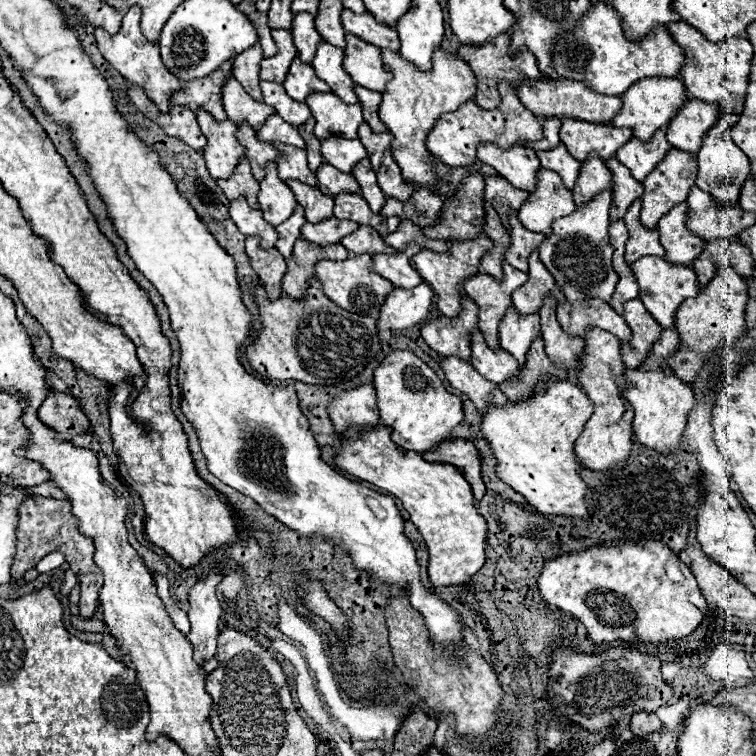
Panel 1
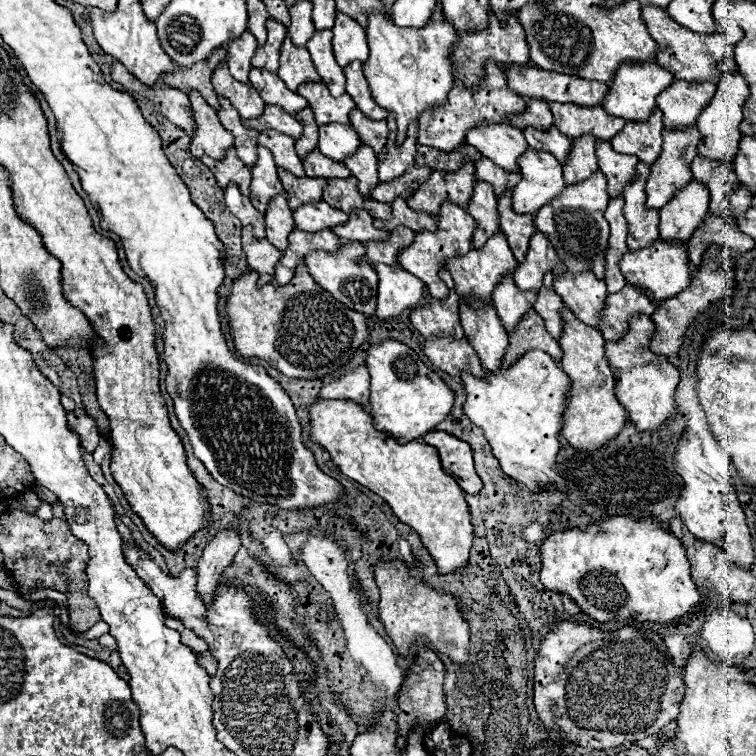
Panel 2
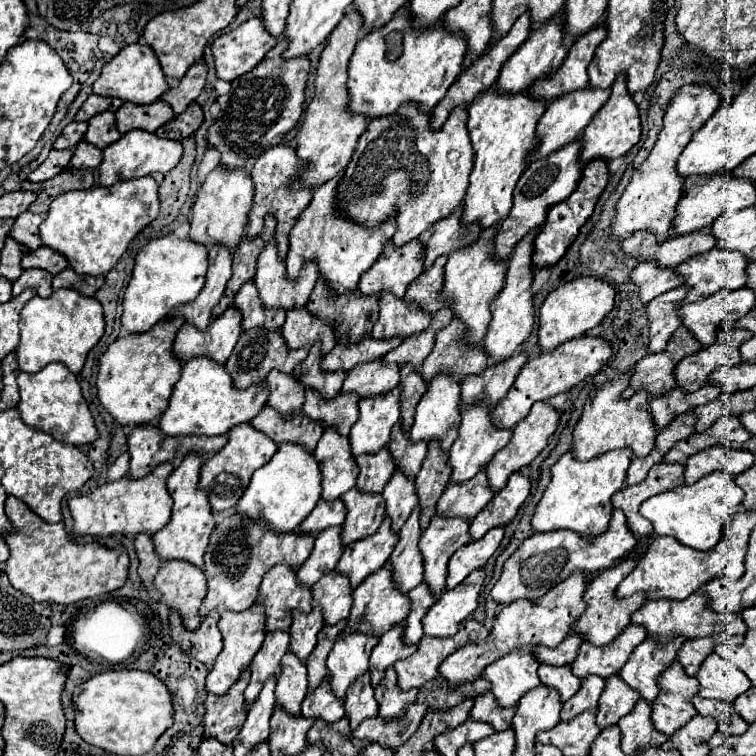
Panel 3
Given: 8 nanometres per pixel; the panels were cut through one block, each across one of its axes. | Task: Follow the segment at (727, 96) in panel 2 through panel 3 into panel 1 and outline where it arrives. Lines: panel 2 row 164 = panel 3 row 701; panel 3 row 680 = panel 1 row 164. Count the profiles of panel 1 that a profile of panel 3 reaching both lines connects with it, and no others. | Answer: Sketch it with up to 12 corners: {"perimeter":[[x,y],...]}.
{"perimeter":[[720,106],[702,138],[696,186],[736,206],[748,156],[732,142]]}

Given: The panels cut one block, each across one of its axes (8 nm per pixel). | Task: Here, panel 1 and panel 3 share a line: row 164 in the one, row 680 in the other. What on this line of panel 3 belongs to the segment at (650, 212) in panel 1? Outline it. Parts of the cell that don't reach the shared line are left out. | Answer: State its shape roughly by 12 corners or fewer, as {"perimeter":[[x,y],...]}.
{"perimeter":[[676,660],[652,702],[656,730],[672,736],[696,714],[698,680]]}

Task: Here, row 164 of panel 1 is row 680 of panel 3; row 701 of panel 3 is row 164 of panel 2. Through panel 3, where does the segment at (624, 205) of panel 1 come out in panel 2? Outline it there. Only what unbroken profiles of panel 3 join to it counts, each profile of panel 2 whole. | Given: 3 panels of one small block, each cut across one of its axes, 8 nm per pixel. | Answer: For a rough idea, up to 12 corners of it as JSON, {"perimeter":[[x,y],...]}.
{"perimeter":[[596,144],[608,196],[620,198],[636,178],[638,158]]}

